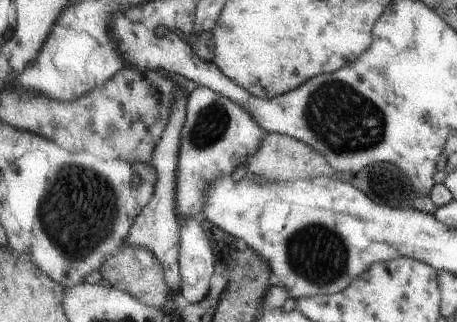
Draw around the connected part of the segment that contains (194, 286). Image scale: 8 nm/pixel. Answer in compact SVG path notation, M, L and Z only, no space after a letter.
M198 219L182 221L180 230L179 270L181 286L178 288L188 302L194 304L206 298L210 278L214 274L214 254L210 240Z

